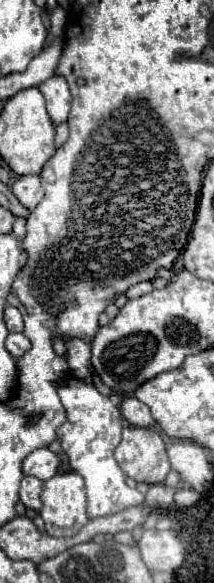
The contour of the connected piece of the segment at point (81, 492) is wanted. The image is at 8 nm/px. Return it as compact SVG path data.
M75 471L57 473L45 481L41 501L41 517L51 537L71 537L89 521L85 485Z

